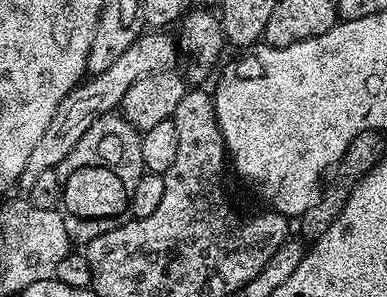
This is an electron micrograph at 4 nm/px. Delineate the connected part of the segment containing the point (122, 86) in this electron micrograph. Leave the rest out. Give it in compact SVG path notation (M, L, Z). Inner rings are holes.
M143 32L132 43L132 47L128 47L128 51L124 51L124 55L120 55L120 59L112 63L112 67L108 67L108 71L95 73L89 79L74 86L74 90L62 100L60 107L56 107L56 115L52 115L52 123L48 123L48 131L44 131L44 136L36 142L32 155L28 155L28 163L24 163L20 182L23 190L28 191L44 171L57 169L58 164L68 155L68 151L72 151L72 147L80 143L84 131L88 131L88 127L96 123L96 119L113 114L121 106L124 94L127 93L128 87L132 87L132 83L136 83L136 79L149 73L161 73L173 66L170 64L178 55L180 57L180 49L175 38L171 34L170 38L166 33L169 32Z

